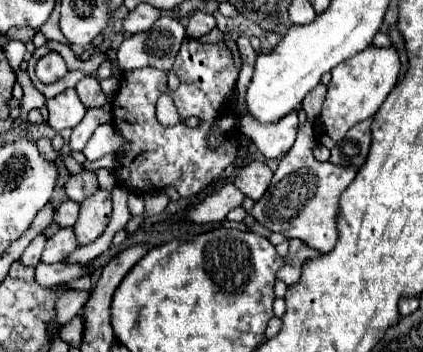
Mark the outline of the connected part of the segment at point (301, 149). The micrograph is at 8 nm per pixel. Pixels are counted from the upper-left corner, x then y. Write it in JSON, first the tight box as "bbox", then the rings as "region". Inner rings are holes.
{"bbox":[253,123,357,253],"region":[[[305,123],[297,133],[297,141],[291,151],[279,161],[279,167],[273,175],[267,193],[255,203],[253,217],[269,231],[283,233],[289,239],[297,237],[309,247],[327,253],[335,247],[339,237],[339,197],[349,187],[351,179],[355,179],[357,169],[351,165],[343,167],[335,163],[317,161],[312,151],[315,140],[313,124]]]}

